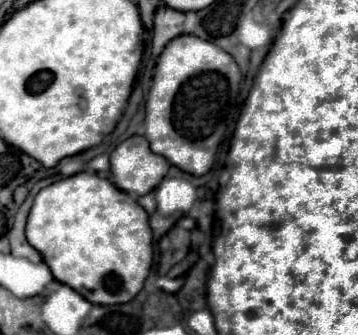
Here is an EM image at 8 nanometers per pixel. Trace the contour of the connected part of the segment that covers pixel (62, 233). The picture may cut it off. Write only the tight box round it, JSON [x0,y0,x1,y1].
[25,172,153,304]

